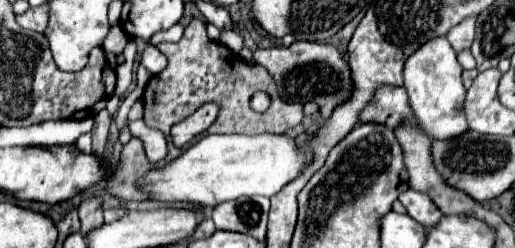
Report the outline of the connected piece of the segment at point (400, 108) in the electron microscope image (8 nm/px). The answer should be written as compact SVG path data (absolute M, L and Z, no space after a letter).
M379 86L373 94L373 98L367 102L367 106L359 112L359 122L357 124L383 124L387 128L395 128L401 118L413 120L413 114L409 110L407 102L407 92L405 88L397 86Z

